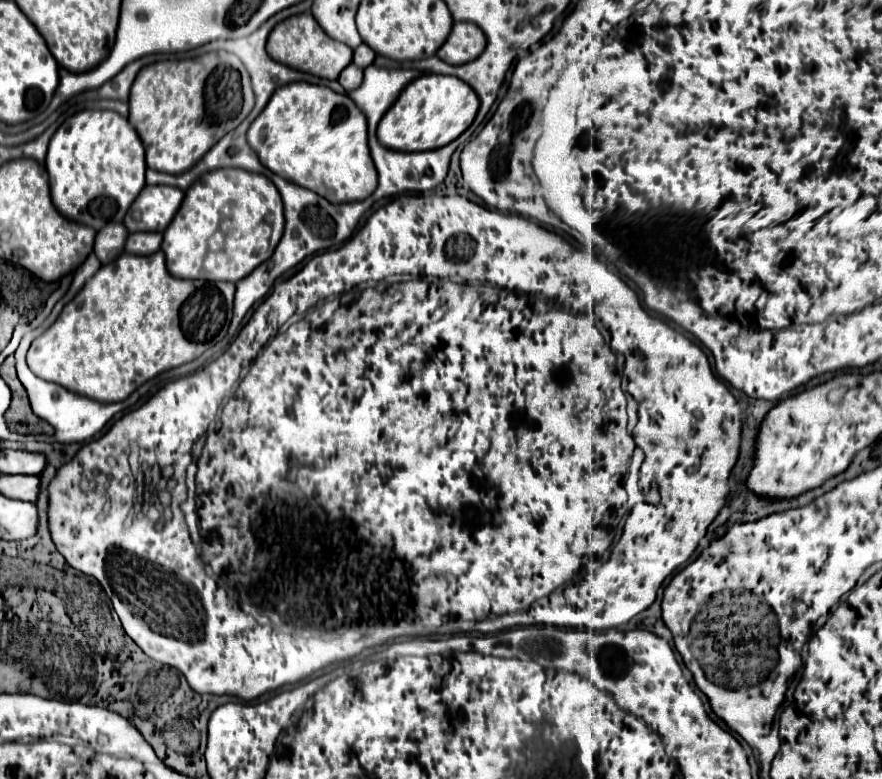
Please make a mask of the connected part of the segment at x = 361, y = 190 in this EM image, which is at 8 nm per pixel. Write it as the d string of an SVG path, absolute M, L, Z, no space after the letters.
M305 81L279 87L247 131L261 163L283 179L299 183L333 203L361 201L377 187L367 145L367 119L349 95Z

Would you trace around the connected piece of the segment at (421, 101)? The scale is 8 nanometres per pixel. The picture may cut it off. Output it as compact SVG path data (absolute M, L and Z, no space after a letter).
M427 73L411 81L377 127L379 143L399 151L429 151L455 141L475 119L479 97L457 77Z

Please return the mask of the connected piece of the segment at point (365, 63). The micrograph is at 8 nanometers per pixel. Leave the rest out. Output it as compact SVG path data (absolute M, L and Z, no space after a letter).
M361 43L361 45L353 51L353 63L355 63L357 67L361 67L361 69L369 67L369 65L373 63L373 59L375 59L375 51L373 51L371 47L367 47L365 43Z

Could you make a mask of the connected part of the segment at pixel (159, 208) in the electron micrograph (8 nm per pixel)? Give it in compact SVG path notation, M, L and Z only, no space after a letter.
M153 185L145 187L135 203L129 207L123 223L125 227L135 231L165 231L167 223L171 223L175 211L183 201L183 191L171 185Z

